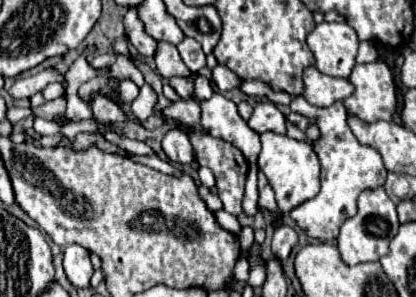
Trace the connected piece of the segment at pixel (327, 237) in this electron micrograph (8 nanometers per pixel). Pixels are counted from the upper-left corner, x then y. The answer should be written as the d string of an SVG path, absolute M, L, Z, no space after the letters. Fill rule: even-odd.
M293 97L289 109L305 117L315 117L321 129L321 139L313 141L313 147L321 161L321 191L315 199L309 199L299 207L295 207L291 211L291 217L299 227L307 231L307 235L317 237L321 241L333 241L339 235L341 221L357 213L355 201L359 193L363 193L365 189L377 189L379 185L383 185L387 177L387 169L383 165L379 151L357 143L353 131L345 121L347 109L343 107L341 101L337 101L331 107L313 107L307 103L305 97Z

